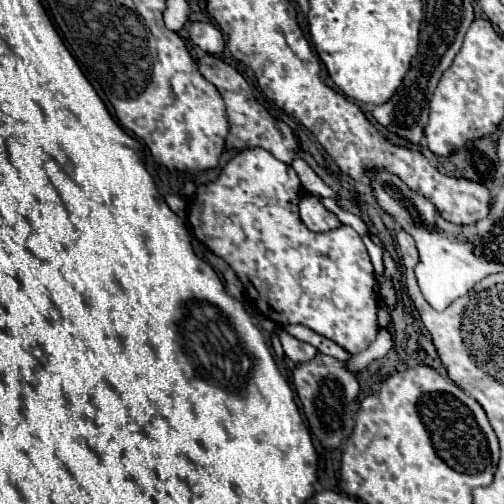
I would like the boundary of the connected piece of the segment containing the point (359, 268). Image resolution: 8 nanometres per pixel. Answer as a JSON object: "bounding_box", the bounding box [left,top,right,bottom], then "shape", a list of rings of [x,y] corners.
{"bounding_box":[190,147,380,355],"shape":[[[262,147],[238,151],[222,169],[216,181],[200,185],[194,195],[194,207],[190,215],[194,237],[204,243],[212,253],[222,257],[242,281],[246,295],[256,309],[278,325],[304,325],[318,335],[338,343],[348,353],[356,355],[364,351],[378,335],[378,303],[380,297],[374,289],[376,275],[362,243],[360,235],[342,225],[326,233],[314,233],[306,229],[298,215],[302,185],[296,171],[278,161]]]}

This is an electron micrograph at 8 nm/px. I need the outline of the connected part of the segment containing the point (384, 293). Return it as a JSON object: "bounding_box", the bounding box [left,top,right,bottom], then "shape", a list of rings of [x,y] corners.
{"bounding_box":[380,277,396,309],"shape":[[[386,277],[380,285],[382,285],[382,289],[380,289],[382,303],[384,303],[388,309],[394,307],[394,305],[396,305],[396,289],[394,289],[394,285],[392,285],[392,279]]]}

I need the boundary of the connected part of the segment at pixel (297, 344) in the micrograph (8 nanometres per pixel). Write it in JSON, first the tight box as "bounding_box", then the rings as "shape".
{"bounding_box":[278,327,318,365],"shape":[[[278,327],[278,337],[280,337],[280,343],[284,347],[284,353],[286,357],[290,357],[296,365],[302,365],[302,363],[308,363],[310,359],[314,359],[318,355],[318,349],[304,343],[304,341],[298,341],[294,339],[292,335],[288,335],[284,329]]]}

